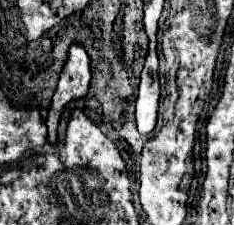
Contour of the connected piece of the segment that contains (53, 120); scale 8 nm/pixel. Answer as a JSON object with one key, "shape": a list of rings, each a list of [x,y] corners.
{"shape":[[[72,44],[70,52],[68,52],[68,60],[60,72],[60,80],[58,86],[54,90],[50,108],[48,108],[48,118],[46,118],[46,128],[48,128],[48,140],[52,144],[56,144],[56,128],[60,122],[60,114],[62,108],[74,100],[74,98],[82,98],[88,90],[90,84],[90,58],[84,50],[82,44]]]}

